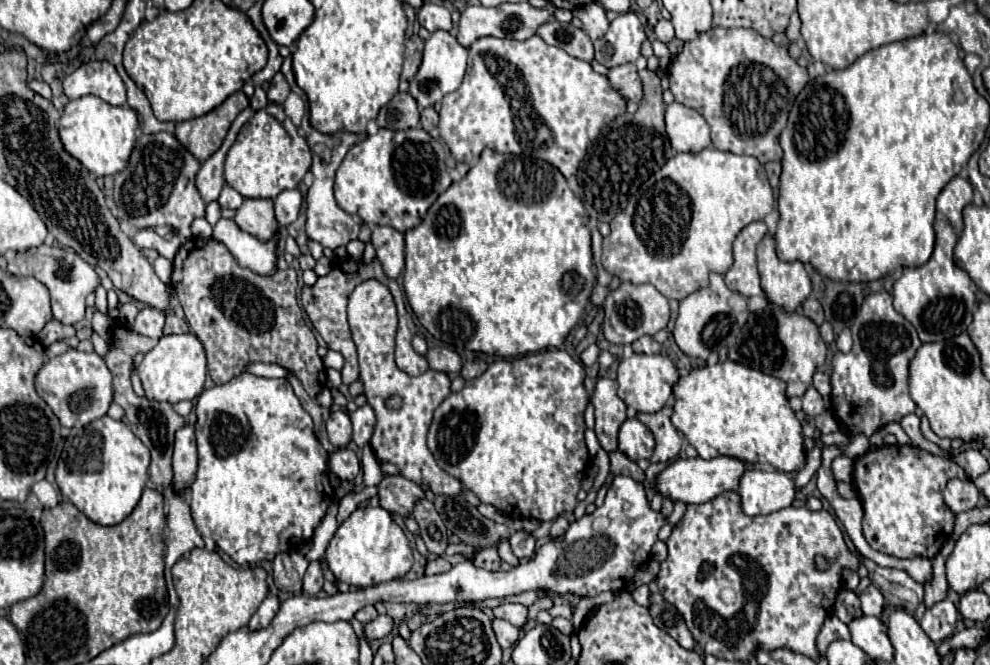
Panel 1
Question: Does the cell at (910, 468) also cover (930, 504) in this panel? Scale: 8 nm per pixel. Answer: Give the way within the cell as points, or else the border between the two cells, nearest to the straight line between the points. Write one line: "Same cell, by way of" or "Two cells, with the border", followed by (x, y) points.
Same cell, by way of (925, 482)

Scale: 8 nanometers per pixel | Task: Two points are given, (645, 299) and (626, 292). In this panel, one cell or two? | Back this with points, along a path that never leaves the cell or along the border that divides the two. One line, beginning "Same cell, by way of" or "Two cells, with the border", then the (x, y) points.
Same cell, by way of (636, 293)

